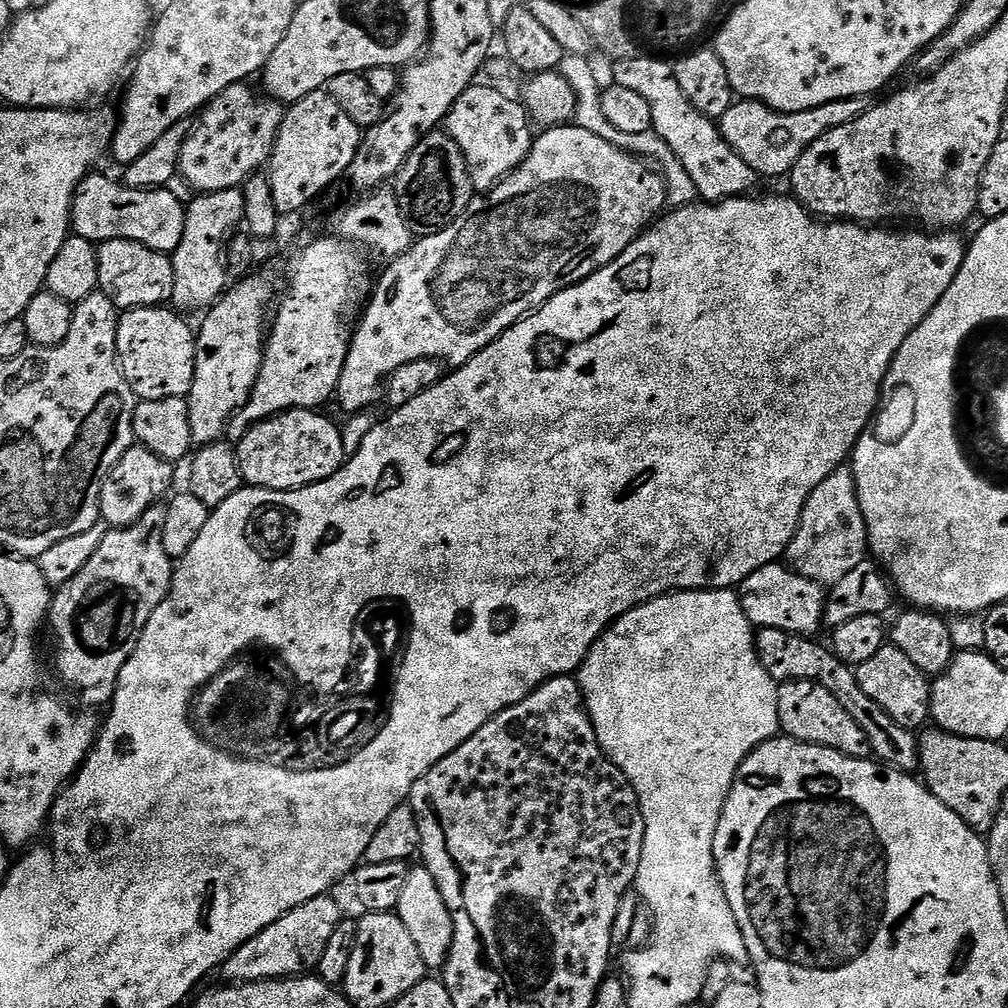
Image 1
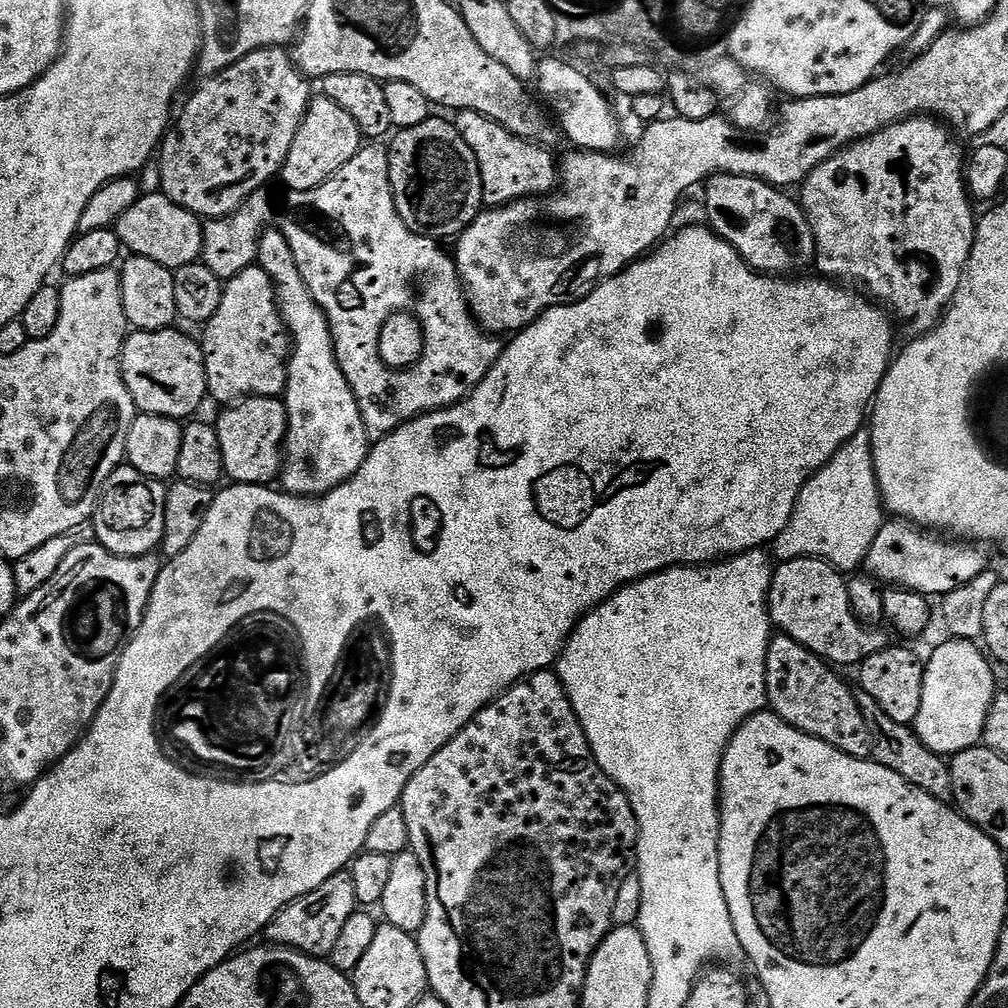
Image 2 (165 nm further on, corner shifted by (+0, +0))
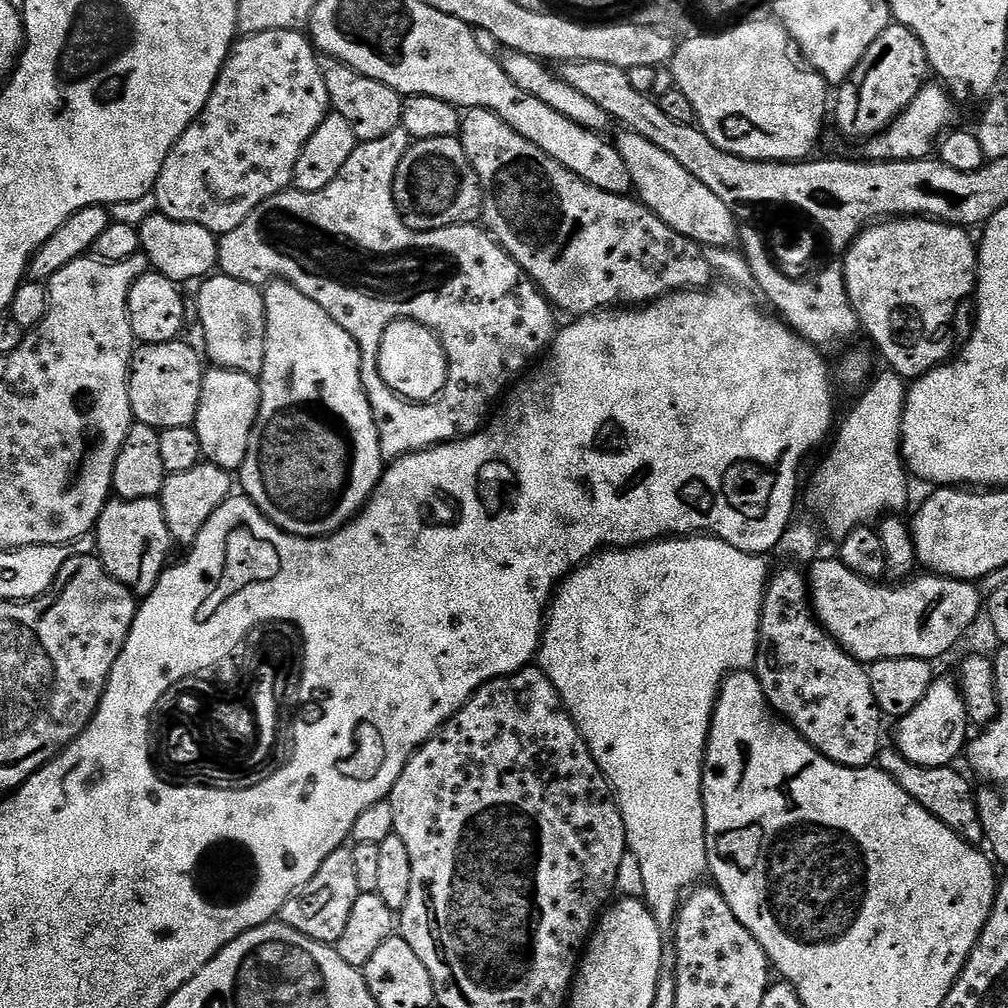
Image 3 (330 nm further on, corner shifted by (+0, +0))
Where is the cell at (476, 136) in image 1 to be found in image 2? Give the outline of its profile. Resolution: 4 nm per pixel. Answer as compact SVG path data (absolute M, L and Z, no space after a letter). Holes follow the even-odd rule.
M457 111L454 123L466 146L474 150L474 158L478 158L482 194L488 208L502 208L513 200L524 200L528 196L546 196L557 187L558 164L552 161L547 147L518 138L496 120L477 112Z

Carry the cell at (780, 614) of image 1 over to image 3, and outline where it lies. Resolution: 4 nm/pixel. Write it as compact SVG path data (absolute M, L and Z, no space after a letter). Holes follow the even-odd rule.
M816 558L811 561L812 569L807 569L808 578L808 595L812 602L812 611L816 614L816 619L820 621L823 628L826 629L833 638L842 645L842 647L850 653L850 655L863 662L865 665L873 664L879 660L886 658L918 658L929 662L936 662L939 656L944 656L968 631L972 628L972 623L982 616L982 592L973 581L970 580L952 580L949 576L938 576L935 574L920 574L915 578L901 583L899 586L889 586L884 582L873 582L862 578L858 574L854 574L854 570L850 570L838 558L832 560L824 560L825 558Z

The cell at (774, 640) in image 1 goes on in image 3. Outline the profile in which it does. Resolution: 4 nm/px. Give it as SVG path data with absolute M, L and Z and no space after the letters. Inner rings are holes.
M892 746L885 747L881 751L878 767L886 774L890 774L890 778L894 778L894 782L898 782L898 786L902 786L902 790L906 790L910 798L914 798L914 802L930 810L930 814L934 814L938 822L950 826L950 830L957 832L968 844L980 846L985 843L984 827L976 805L976 792L971 782L962 773L955 772L955 767L923 768L907 760Z

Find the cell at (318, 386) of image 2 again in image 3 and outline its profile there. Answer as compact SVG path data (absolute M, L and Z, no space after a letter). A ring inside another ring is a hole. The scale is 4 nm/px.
M275 279L270 284L263 285L264 309L266 310L266 350L264 351L264 369L258 377L260 382L260 405L258 406L258 418L254 422L254 430L250 430L250 442L246 446L246 458L242 462L238 473L238 484L242 487L243 495L251 500L257 508L269 520L274 522L283 532L291 536L311 536L323 538L331 532L337 532L343 524L348 524L363 510L364 505L372 496L372 492L380 484L380 478L384 474L386 462L382 458L378 430L374 426L374 414L370 410L370 402L362 390L362 378L360 377L360 347L318 302L310 302L302 290L290 286L285 280Z

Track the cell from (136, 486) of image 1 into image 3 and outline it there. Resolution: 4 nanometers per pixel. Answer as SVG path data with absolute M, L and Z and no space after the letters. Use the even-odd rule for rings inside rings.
M109 499L94 529L95 555L104 568L131 590L133 596L149 596L164 571L168 560L168 547L173 547L172 535L168 532L166 518L162 514L159 499L121 500Z

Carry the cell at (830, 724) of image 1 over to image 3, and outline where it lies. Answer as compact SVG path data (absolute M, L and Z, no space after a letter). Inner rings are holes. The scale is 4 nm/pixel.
M780 568L768 577L754 671L773 712L787 720L806 742L810 742L810 746L814 746L814 750L830 758L830 762L838 762L847 768L866 768L877 763L882 751L882 713L876 705L874 690L870 690L868 669L861 661L855 660L816 619L808 595L808 578L803 571Z

